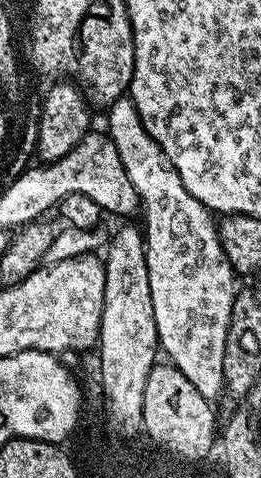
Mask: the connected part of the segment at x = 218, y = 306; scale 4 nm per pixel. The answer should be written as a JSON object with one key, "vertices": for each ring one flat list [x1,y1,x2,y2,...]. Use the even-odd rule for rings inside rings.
{"vertices":[[117,100,108,105,107,112,109,141,119,150,119,160,141,198,143,216,145,212,145,257,160,351,169,355,166,357,205,400,216,401,225,387,224,351,232,304,239,289,233,281,234,268,221,245,218,221,183,186,183,178,179,178,155,138,147,134,132,100]]}

